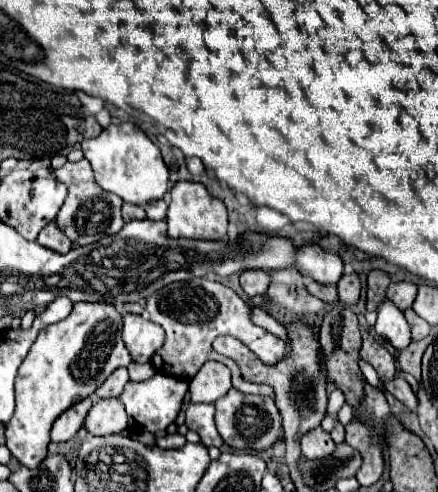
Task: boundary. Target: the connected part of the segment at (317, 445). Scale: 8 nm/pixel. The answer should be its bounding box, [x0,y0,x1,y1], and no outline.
[301,427,335,459]

